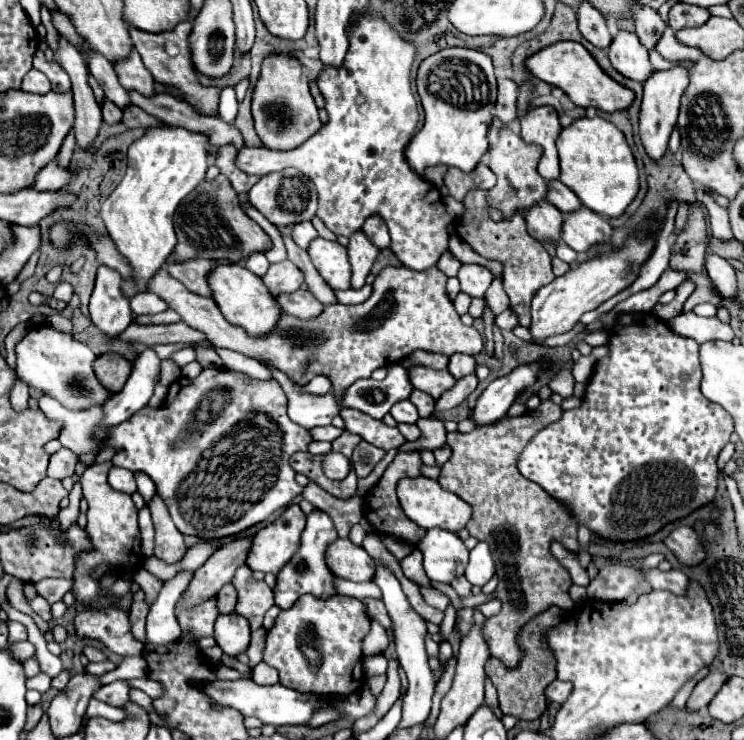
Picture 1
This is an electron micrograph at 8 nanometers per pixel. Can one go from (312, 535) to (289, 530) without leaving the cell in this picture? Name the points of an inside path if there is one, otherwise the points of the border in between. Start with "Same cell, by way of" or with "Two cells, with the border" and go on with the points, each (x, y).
Two cells, with the border (276, 576), (280, 569), (292, 559), (294, 553), (297, 553), (301, 534), (306, 526), (307, 516)

